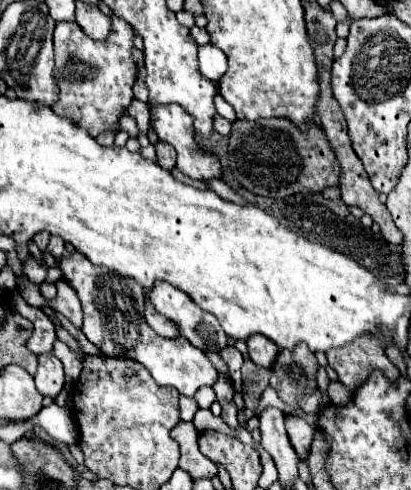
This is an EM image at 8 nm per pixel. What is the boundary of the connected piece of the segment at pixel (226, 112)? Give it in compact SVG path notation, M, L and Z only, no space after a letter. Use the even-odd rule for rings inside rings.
M217 94L214 98L215 108L216 112L221 115L222 117L230 120L235 121L236 120L236 114L232 108L232 106L227 103L220 94Z

